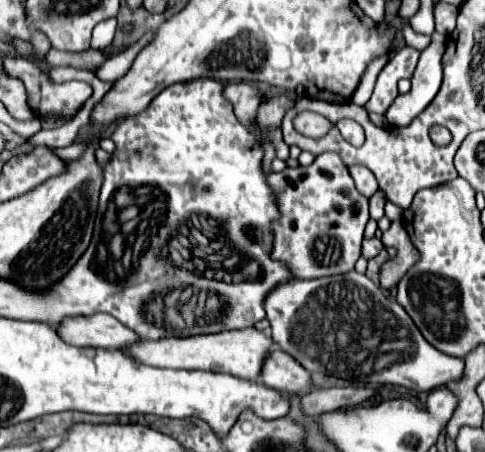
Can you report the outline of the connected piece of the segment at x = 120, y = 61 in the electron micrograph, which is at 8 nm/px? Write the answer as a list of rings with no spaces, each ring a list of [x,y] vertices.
[[[146,33],[138,43],[128,47],[124,53],[120,53],[120,55],[116,55],[112,59],[106,59],[106,63],[96,71],[96,77],[100,81],[106,81],[106,83],[112,83],[114,79],[122,77],[130,69],[130,65],[134,61],[134,57],[138,55],[138,51],[150,41],[150,37],[154,37],[154,33]]]

